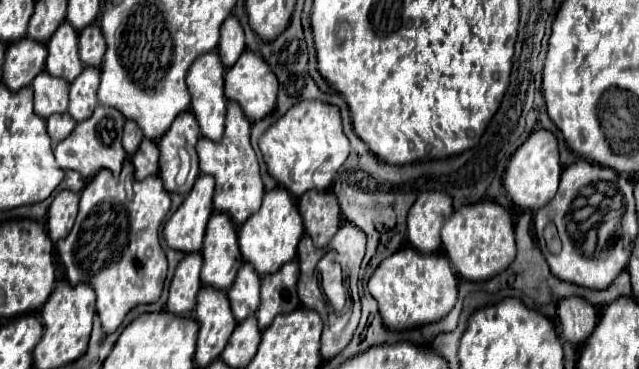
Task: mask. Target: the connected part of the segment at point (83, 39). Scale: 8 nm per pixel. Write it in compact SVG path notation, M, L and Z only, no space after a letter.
M98 23L88 25L80 33L80 59L84 65L100 67L102 57L106 53L106 43L102 37L102 29L98 29Z

